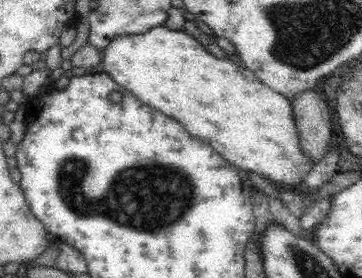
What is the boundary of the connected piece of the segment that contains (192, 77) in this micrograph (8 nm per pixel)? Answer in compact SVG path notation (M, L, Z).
M167 25L151 28L139 34L115 35L102 48L102 73L107 73L119 86L126 88L135 98L143 100L155 110L179 120L189 134L207 140L225 160L240 170L253 170L275 182L297 184L307 174L302 149L297 146L296 125L291 102L286 96L267 88L245 68L239 68L237 59L220 59L185 30L171 29Z

